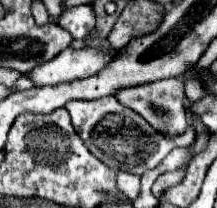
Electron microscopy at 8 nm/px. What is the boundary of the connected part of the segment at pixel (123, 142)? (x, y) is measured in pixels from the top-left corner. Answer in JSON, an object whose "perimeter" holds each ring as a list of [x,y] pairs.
{"perimeter":[[[104,96],[98,100],[72,100],[66,104],[66,110],[70,112],[74,130],[86,144],[86,148],[102,160],[108,168],[114,170],[126,170],[132,174],[142,176],[146,170],[156,168],[164,156],[174,148],[186,148],[196,140],[196,128],[190,128],[184,134],[178,134],[174,138],[166,138],[158,130],[154,130],[142,116],[138,116],[134,110],[122,106],[114,96]]]}

